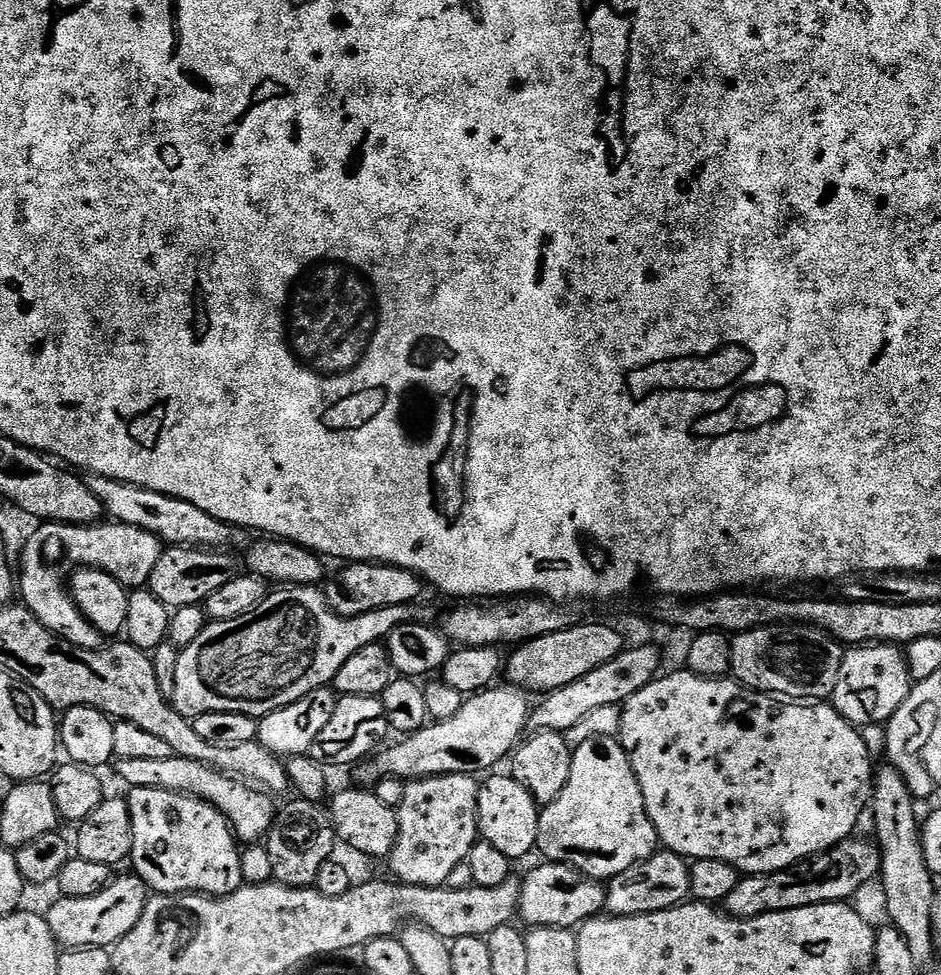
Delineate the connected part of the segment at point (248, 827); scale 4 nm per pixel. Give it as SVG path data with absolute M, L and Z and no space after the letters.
M173 754L170 758L162 758L155 762L143 758L126 758L116 760L114 769L128 783L129 789L157 788L182 792L186 796L197 796L208 804L213 804L228 819L228 827L236 834L240 842L260 842L267 837L272 823L278 815L278 804L275 804L269 793L227 773L211 768L208 764L187 760Z

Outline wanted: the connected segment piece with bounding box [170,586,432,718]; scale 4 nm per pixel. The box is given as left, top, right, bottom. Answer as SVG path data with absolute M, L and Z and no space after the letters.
M284 586L269 591L268 597L250 614L242 618L217 620L205 623L202 634L190 642L178 658L178 678L174 682L174 694L170 697L178 714L195 718L207 712L241 712L247 716L262 717L298 702L306 694L331 685L332 679L342 670L343 664L362 646L387 641L398 626L413 622L431 621L432 612L416 604L403 604L382 610L370 610L370 614L339 616L326 602L323 591L316 586Z

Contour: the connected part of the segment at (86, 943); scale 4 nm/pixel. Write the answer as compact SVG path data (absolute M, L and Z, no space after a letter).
M117 875L98 894L86 898L65 896L56 901L46 911L46 919L54 934L57 945L70 948L107 948L117 944L142 918L142 910L150 898L150 889L139 876Z

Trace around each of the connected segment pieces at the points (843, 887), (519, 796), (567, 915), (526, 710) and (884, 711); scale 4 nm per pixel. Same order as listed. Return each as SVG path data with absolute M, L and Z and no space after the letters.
M856 839L844 840L816 856L800 860L786 870L753 876L741 875L738 886L734 886L734 890L722 901L723 911L736 920L749 920L771 912L798 910L802 906L851 901L863 883L880 876L882 859L879 847L871 839Z
M510 774L504 776L489 775L480 785L478 794L478 826L480 836L490 846L502 850L506 858L513 862L520 862L523 856L528 856L536 848L538 838L538 822L540 808L536 799Z
M540 862L537 868L529 870L520 880L519 919L534 928L579 929L586 920L604 912L607 887L599 880L591 880L576 868L565 864Z
M493 686L469 695L462 710L458 710L454 718L429 723L422 730L401 739L404 740L401 744L385 747L371 762L361 763L355 769L356 776L360 779L357 781L368 782L364 780L376 780L379 776L397 776L400 782L407 782L425 780L427 776L463 772L481 774L480 772L492 770L487 768L492 768L503 760L505 763L525 735L528 715L532 713L534 704L533 701L528 701L531 700L529 693L523 688L500 687Z
M862 644L845 651L842 666L838 670L838 682L834 686L830 703L851 724L887 725L888 719L906 702L912 693L912 672L908 669L908 657L899 647L891 644Z

